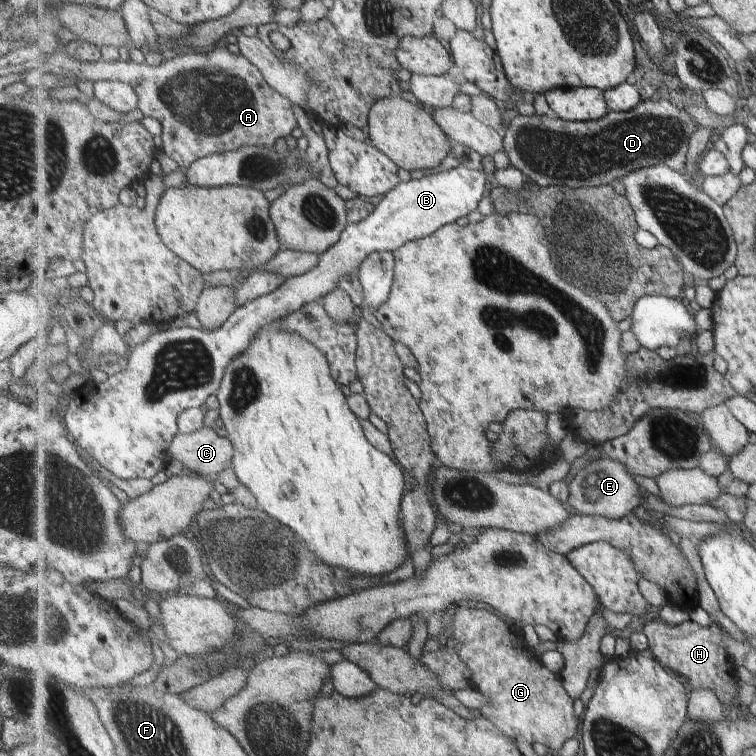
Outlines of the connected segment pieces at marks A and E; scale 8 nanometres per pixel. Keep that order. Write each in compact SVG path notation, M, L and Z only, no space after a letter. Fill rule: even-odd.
M225 45L208 52L176 56L159 65L133 62L109 62L103 58L85 64L83 80L103 81L105 78L129 83L140 96L138 108L145 116L158 120L162 126L162 148L178 166L190 167L209 155L242 149L245 145L273 146L281 136L289 136L297 128L297 114L290 98L284 97L267 82L262 70L243 54L233 54Z
M601 456L585 467L571 482L570 497L566 504L574 513L620 519L639 511L644 490L628 466L619 459Z

